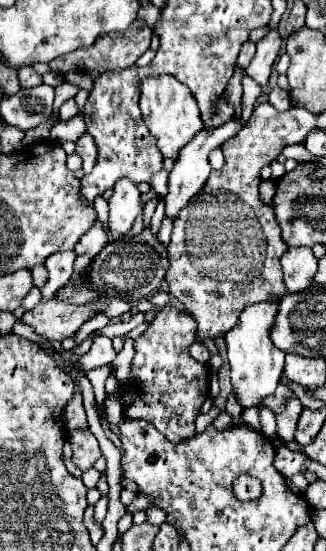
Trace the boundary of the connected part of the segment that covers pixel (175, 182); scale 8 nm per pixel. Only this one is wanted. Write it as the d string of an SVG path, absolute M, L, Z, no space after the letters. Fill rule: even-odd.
M230 119L228 123L224 123L222 127L218 127L218 129L214 129L214 131L200 131L182 151L180 151L180 157L176 159L176 165L174 165L174 169L170 171L170 177L168 177L168 195L164 197L164 205L166 205L166 217L168 219L176 219L178 217L178 213L190 203L190 199L194 197L194 195L198 195L200 191L202 191L202 187L206 185L206 179L208 179L208 175L210 175L210 163L208 163L208 155L210 155L210 151L212 149L216 149L216 147L220 147L222 143L226 143L228 139L232 139L238 131L240 131L240 121L234 121L234 119Z

